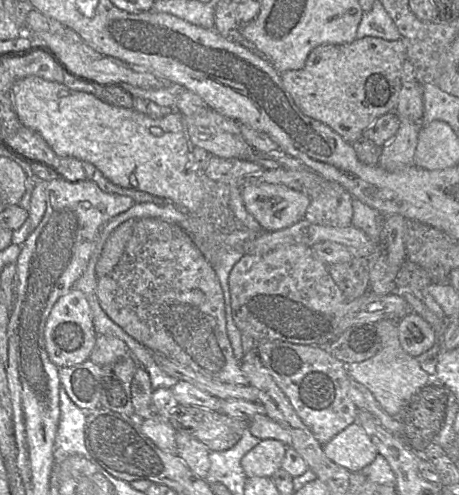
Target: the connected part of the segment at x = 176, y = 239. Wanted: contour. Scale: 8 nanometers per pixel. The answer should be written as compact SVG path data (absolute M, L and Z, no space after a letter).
M143 218L138 220L118 264L109 274L97 279L97 296L102 309L109 318L152 353L162 354L216 382L249 385L248 380L240 367L239 361L236 360L234 356L227 335L224 296L216 272L196 247L190 235L179 225L158 218Z

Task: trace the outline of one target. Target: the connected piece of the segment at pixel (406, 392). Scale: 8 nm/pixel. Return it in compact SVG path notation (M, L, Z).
M384 319L374 325L380 338L378 352L367 360L351 363L346 367L349 377L367 387L381 407L389 415L395 416L402 411L411 396L431 382L432 379L420 367L416 359L401 348L398 339L397 320Z

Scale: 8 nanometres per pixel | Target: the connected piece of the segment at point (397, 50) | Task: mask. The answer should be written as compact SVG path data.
M367 36L348 44L320 45L311 51L302 69L287 70L281 73L281 77L286 90L303 114L326 124L352 144L363 137L364 131L376 119L395 111L402 87L402 67L406 59L406 47L401 38L388 41Z

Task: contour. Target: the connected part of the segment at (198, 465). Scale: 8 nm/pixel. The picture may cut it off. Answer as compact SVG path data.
M186 432L176 433L176 445L177 455L196 476L205 479L210 467L207 446Z

